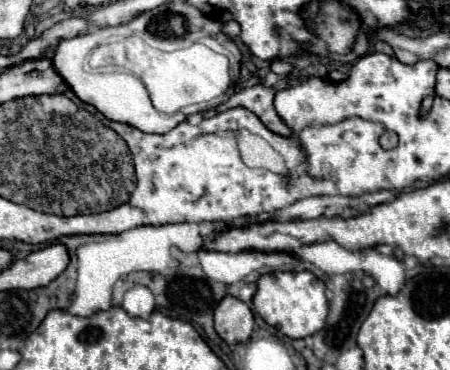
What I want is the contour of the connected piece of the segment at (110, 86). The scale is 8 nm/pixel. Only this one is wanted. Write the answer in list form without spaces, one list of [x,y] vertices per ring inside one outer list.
[[[116,26],[116,28],[100,28],[96,32],[90,34],[80,34],[76,38],[70,40],[62,40],[52,56],[54,62],[54,70],[58,70],[58,74],[64,78],[64,82],[72,88],[72,92],[86,104],[92,104],[98,112],[102,112],[108,120],[114,122],[122,122],[128,126],[134,126],[142,132],[154,132],[154,134],[164,134],[168,130],[174,128],[174,124],[178,124],[180,120],[184,120],[186,114],[178,112],[178,114],[164,114],[158,112],[152,102],[150,96],[146,92],[146,86],[140,80],[128,80],[128,78],[120,78],[120,76],[110,76],[110,74],[98,74],[98,72],[86,72],[82,62],[86,62],[86,54],[90,54],[98,44],[104,42],[112,42],[116,38],[120,38],[124,34],[124,26]]]

